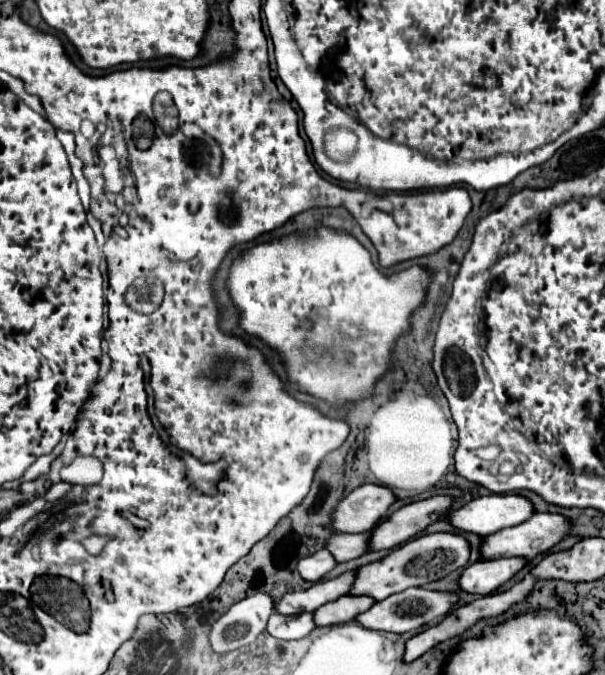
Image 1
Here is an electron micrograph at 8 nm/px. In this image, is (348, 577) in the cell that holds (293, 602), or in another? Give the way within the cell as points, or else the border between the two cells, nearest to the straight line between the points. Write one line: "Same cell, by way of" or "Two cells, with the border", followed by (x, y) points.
Same cell, by way of (320, 594)

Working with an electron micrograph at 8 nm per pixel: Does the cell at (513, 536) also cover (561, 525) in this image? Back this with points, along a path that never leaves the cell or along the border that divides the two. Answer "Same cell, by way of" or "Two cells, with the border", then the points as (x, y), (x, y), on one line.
Same cell, by way of (537, 530)

